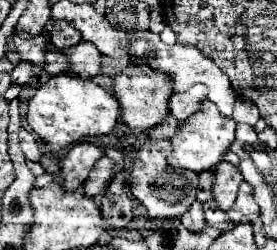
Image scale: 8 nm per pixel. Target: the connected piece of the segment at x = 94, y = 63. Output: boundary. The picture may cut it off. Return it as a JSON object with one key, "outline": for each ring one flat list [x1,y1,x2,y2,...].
{"outline":[[79,42,77,46,71,46,69,50,61,50,67,56,69,68,65,70,69,76,79,76,79,78,93,78,99,74,101,60,103,56,99,54,97,48,93,48,89,42]]}

